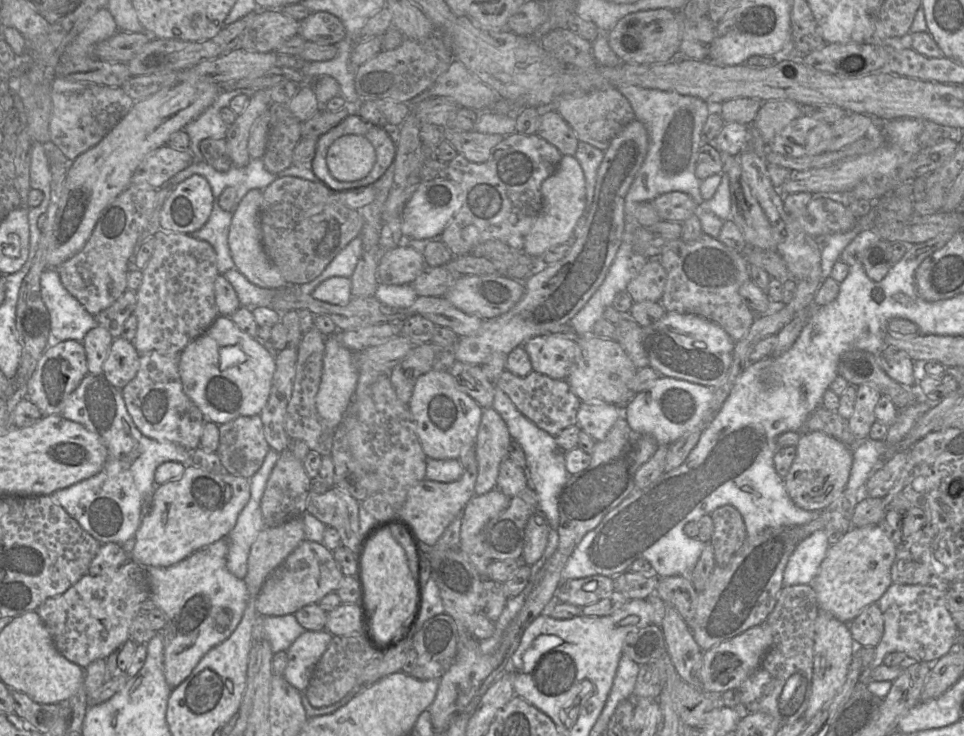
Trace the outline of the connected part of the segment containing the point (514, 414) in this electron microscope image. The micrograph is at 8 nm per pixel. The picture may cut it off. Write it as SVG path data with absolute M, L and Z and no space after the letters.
M496 386L492 408L495 409L505 421L511 438L515 439L520 444L525 453L527 461L526 472L530 486L533 487L538 495L538 509L545 514L551 526L547 546L543 553L545 554L546 551L551 551L552 546L554 546L555 529L558 528L560 521L558 497L569 476L565 466L565 452L563 450L562 452L558 452L555 436L548 434L527 419L515 407L509 396Z

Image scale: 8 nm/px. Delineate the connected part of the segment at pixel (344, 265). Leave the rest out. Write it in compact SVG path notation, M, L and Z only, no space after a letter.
M355 237L337 256L329 263L324 271L311 282L297 285L305 294L312 294L321 283L331 277L351 278L362 254L362 238Z

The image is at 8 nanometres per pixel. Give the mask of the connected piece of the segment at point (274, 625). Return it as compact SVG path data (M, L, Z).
M294 614L264 616L263 629L264 638L269 641L273 654L287 651L292 643L306 631L298 623Z

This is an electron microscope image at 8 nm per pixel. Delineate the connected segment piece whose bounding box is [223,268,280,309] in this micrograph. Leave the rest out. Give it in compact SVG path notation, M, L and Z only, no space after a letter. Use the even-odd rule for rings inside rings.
M230 269L223 276L235 289L243 307L270 307L274 296L280 291L274 288L262 288L250 282L238 269Z

